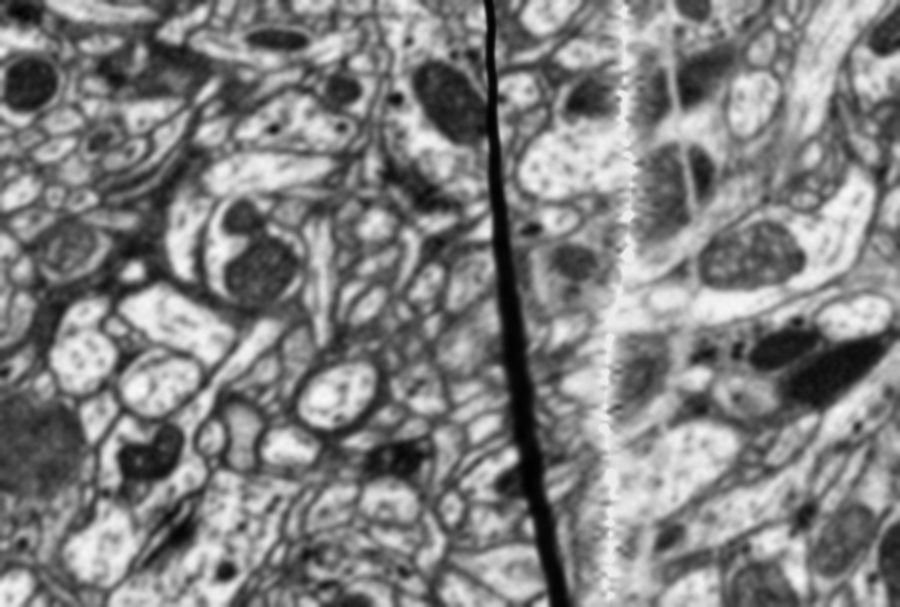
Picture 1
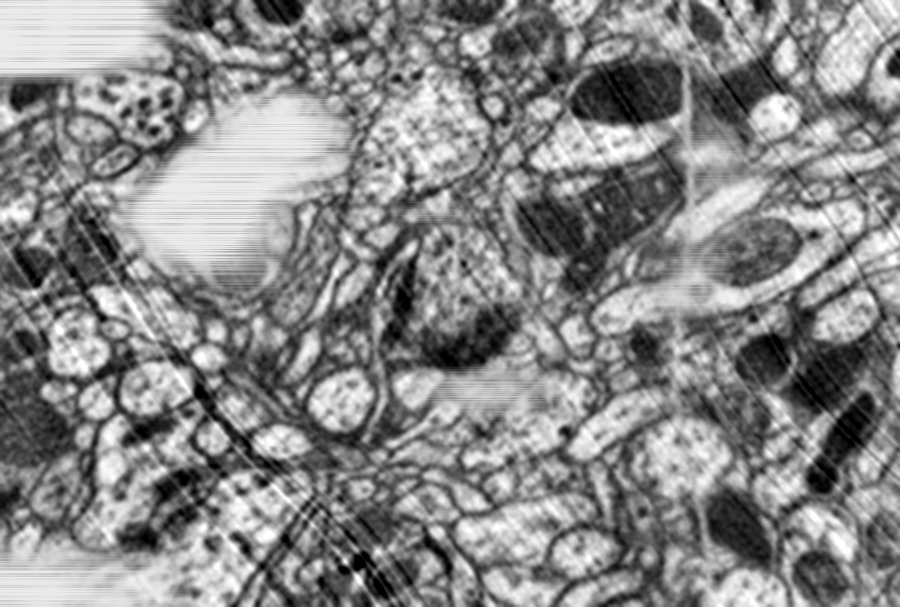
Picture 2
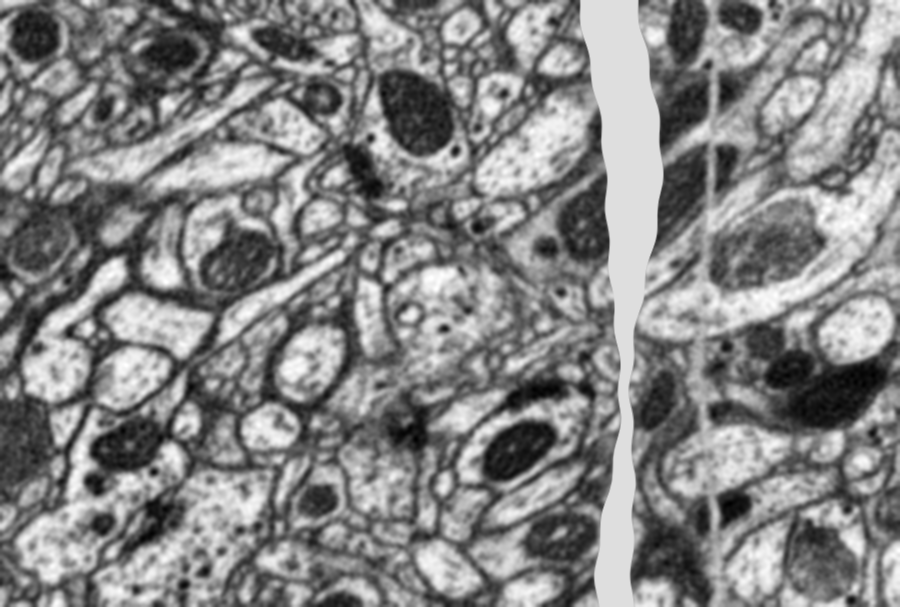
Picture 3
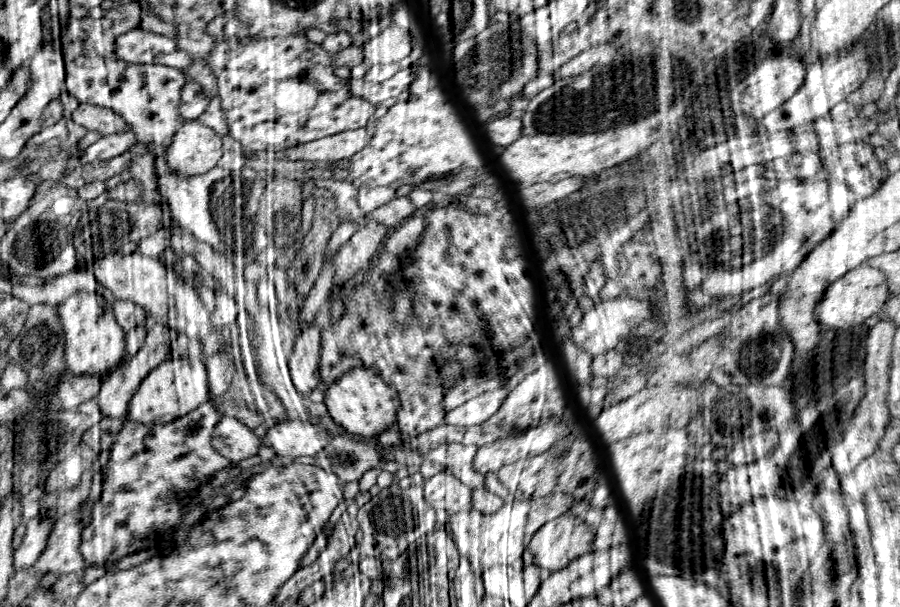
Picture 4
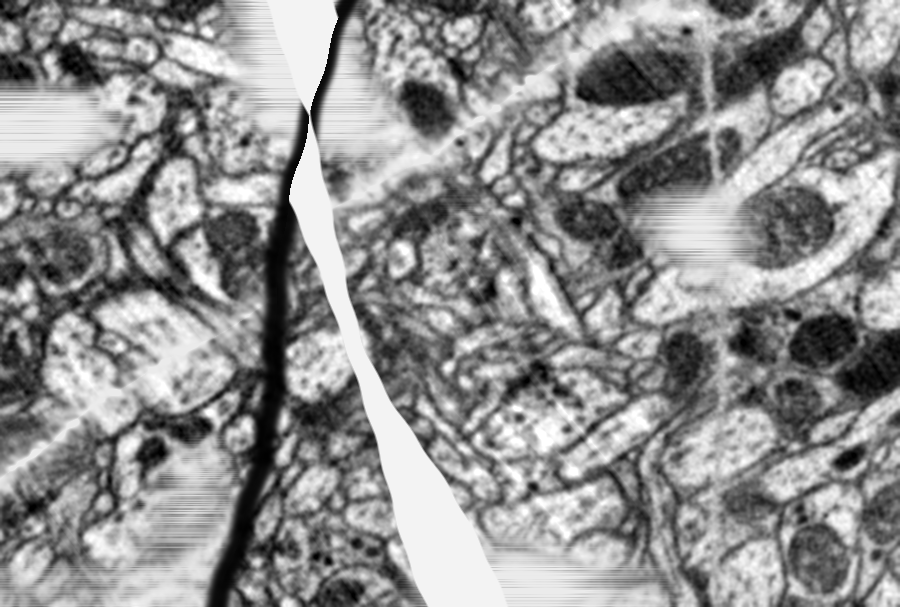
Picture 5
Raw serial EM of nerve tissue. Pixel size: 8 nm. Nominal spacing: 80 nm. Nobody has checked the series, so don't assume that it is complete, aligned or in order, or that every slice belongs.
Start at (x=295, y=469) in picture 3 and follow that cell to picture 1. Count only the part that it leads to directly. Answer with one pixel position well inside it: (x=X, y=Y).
(x=292, y=530)

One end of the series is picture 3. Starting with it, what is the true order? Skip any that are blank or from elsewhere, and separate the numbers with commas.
3, 1, 5, 2, 4

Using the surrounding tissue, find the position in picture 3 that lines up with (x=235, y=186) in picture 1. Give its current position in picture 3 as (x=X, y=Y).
(x=216, y=178)

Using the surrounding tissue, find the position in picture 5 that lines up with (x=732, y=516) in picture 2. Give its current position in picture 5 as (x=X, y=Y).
(x=746, y=499)

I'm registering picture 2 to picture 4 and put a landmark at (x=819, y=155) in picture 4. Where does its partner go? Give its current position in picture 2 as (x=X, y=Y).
(x=828, y=184)

